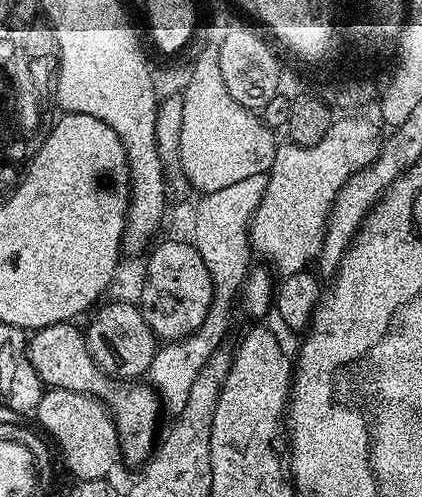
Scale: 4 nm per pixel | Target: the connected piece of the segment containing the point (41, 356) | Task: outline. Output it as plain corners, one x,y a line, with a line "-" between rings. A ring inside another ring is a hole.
69,321
66,323
59,323
58,325
46,325
41,327
39,331
31,332
29,341
28,341
28,360
30,365
34,365
34,373
38,373
41,383
44,384
45,388
51,389
57,387
58,389
66,389
67,391
73,391
74,393
82,393
83,395
92,395
95,399
99,399
101,403
107,407
108,412
112,415
112,420
116,422
116,431
120,434
120,458
126,464
128,463
138,463
138,465
144,465
148,462
153,450
154,444
157,442
158,434
156,435
156,426
160,423
160,415
162,416
162,404
155,394
147,386
144,387
132,387
136,385
129,385
127,382
121,381
117,378
112,378
108,374
102,371
95,364
94,358
90,355
90,349
87,348
87,341
85,339
85,332
79,327
76,328
77,324
75,322

